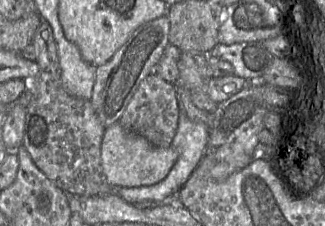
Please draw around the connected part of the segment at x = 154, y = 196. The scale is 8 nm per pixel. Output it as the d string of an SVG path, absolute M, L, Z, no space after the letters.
M180 112L176 135L171 145L178 152L178 159L168 175L155 185L134 188L114 188L114 191L125 201L139 208L152 207L159 202L163 202L172 194L178 193L179 189L189 180L206 154L208 145L209 126L203 122L194 122L190 120L185 113Z

